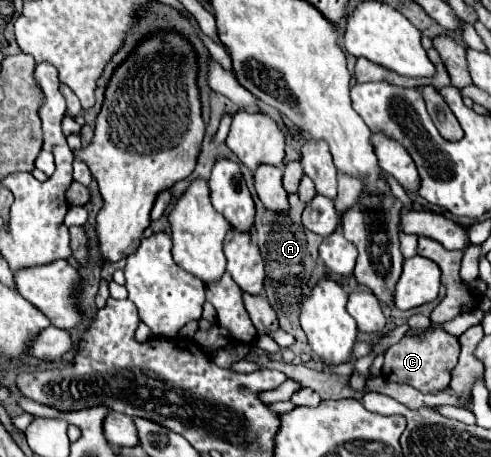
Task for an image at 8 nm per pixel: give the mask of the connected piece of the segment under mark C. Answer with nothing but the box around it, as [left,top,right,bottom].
[383,327,459,393]

